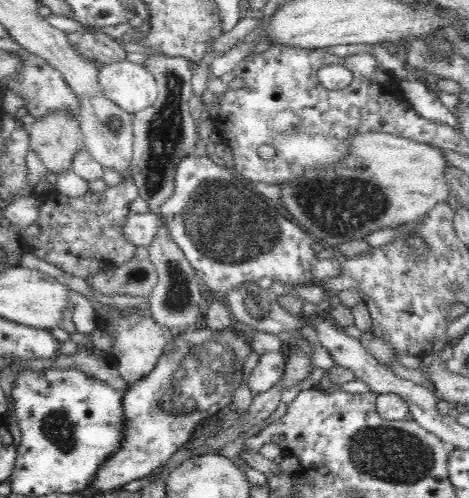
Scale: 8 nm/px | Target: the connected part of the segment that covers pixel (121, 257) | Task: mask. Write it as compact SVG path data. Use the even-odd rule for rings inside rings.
M129 176L102 192L88 193L80 197L68 197L56 191L47 180L37 191L40 197L38 219L30 227L20 229L19 237L28 251L38 259L48 262L66 274L85 281L106 271L114 271L120 265L134 259L136 246L124 238L124 223L131 214L129 205L139 195L139 187Z

